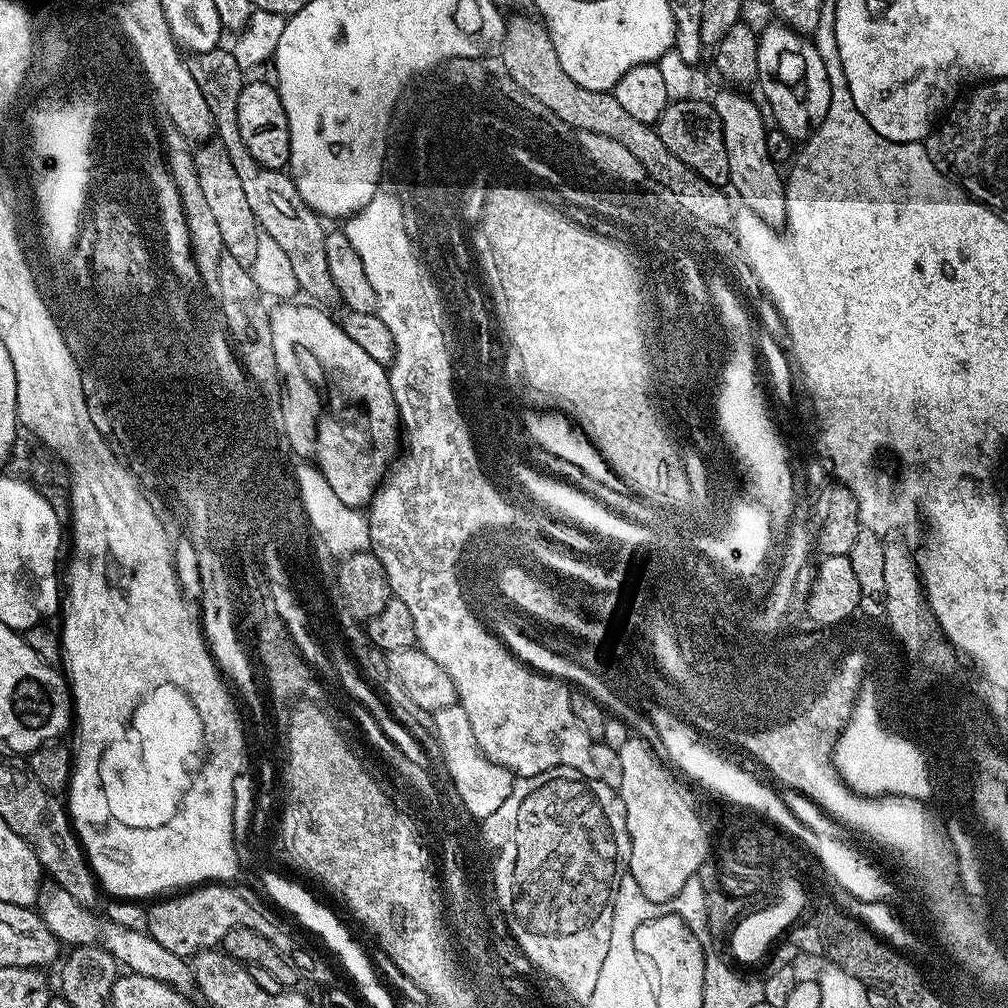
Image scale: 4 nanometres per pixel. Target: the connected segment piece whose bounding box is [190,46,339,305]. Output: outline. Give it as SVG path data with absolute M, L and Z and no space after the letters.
M219 46L209 52L201 52L191 61L194 82L198 82L198 90L202 90L202 98L215 118L215 135L223 146L241 179L242 190L245 191L246 202L254 211L257 225L261 231L273 238L286 253L286 258L293 267L297 287L310 296L315 303L324 305L337 303L339 296L334 280L330 277L330 268L326 263L325 238L321 217L308 208L294 186L292 176L283 169L262 166L246 148L238 128L238 99L246 83L246 72L235 60L235 54L227 47Z

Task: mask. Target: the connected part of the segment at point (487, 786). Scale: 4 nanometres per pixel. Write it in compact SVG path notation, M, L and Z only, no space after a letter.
M457 702L438 710L431 717L432 724L436 727L436 740L440 743L440 756L444 759L444 768L464 803L464 808L476 819L483 822L506 802L514 783L513 773L507 768L490 762L480 753L480 748L474 738L474 730L470 730L470 718L466 718L466 710Z

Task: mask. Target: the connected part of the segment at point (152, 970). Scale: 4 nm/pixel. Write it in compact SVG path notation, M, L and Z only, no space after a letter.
M55 886L49 887L38 901L38 911L49 930L56 935L56 939L64 946L79 946L93 944L106 950L121 969L127 970L134 976L154 978L171 988L187 989L187 984L193 983L192 970L189 961L178 954L170 954L166 946L158 946L154 938L147 931L128 929L117 922L109 920L104 914L92 912L91 907L74 902L66 890Z

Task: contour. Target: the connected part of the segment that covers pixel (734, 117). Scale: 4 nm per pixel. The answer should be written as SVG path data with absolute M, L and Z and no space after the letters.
M739 91L720 92L716 96L714 115L721 119L721 130L725 138L727 157L730 162L729 185L731 191L740 195L740 204L750 209L762 222L769 226L783 225L786 218L786 202L784 201L785 177L781 169L766 154L766 134L768 128L764 124L765 113L761 105L748 96L739 96Z

